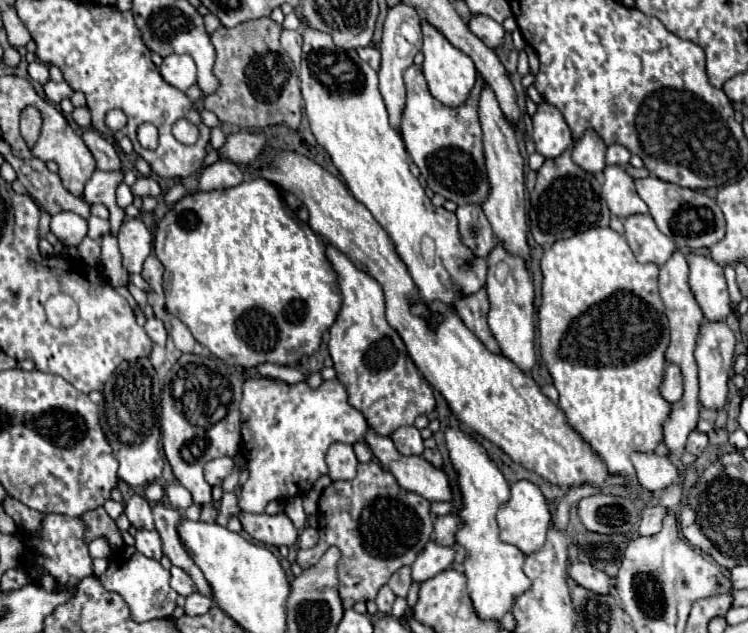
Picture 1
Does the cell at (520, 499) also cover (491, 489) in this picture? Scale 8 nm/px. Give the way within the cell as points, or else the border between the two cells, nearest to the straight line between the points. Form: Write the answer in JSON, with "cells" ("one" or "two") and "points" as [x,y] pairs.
{"cells":"two","points":[[510,485],[509,501],[504,506],[501,506],[497,514],[500,539],[507,544],[512,544],[519,548],[526,557]]}

